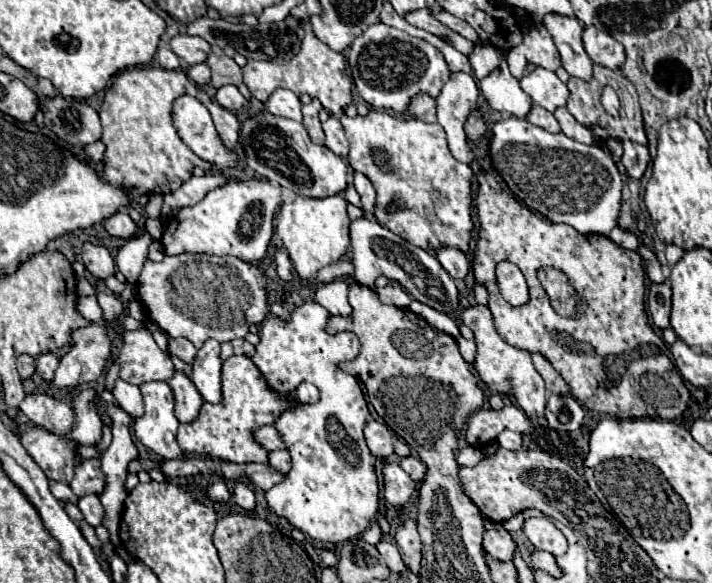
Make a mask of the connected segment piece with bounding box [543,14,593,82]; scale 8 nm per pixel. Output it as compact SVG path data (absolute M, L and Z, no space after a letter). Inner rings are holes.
M549 14L549 16L545 16L543 24L555 40L555 46L561 54L563 68L571 76L589 82L593 78L593 62L587 56L587 52L583 50L583 40L581 40L583 28L579 26L577 18Z

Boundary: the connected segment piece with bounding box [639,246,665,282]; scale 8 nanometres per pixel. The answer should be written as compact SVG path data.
M639 246L639 254L641 258L645 260L645 270L647 270L647 276L651 282L665 282L665 276L661 272L661 264L659 260L655 258L655 254L651 250L647 250L645 246Z

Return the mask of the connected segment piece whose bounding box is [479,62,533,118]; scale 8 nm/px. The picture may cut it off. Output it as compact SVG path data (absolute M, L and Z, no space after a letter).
M501 62L487 78L479 80L479 88L491 108L499 112L511 112L519 118L527 116L533 102L527 92L519 86L519 80L509 72L507 62Z

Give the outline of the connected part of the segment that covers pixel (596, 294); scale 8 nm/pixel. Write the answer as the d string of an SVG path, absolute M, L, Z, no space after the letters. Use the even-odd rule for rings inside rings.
M487 170L479 172L475 206L481 222L479 240L473 254L475 280L487 286L489 292L497 292L495 264L501 260L509 260L515 266L519 266L519 270L525 274L530 295L529 302L525 306L511 306L503 298L493 300L489 304L499 336L515 348L523 348L533 354L543 354L569 384L571 394L589 410L605 412L615 418L665 418L665 420L679 418L687 408L689 390L669 358L667 344L649 324L645 312L645 270L639 254L617 246L611 238L603 234L583 236L567 224L555 224L547 220L545 216L521 204L509 192L505 192L501 184L495 180L495 176ZM541 266L555 266L571 278L571 286L579 292L581 298L575 317L563 318L551 308L549 298L543 292L543 286L537 280L537 270Z

